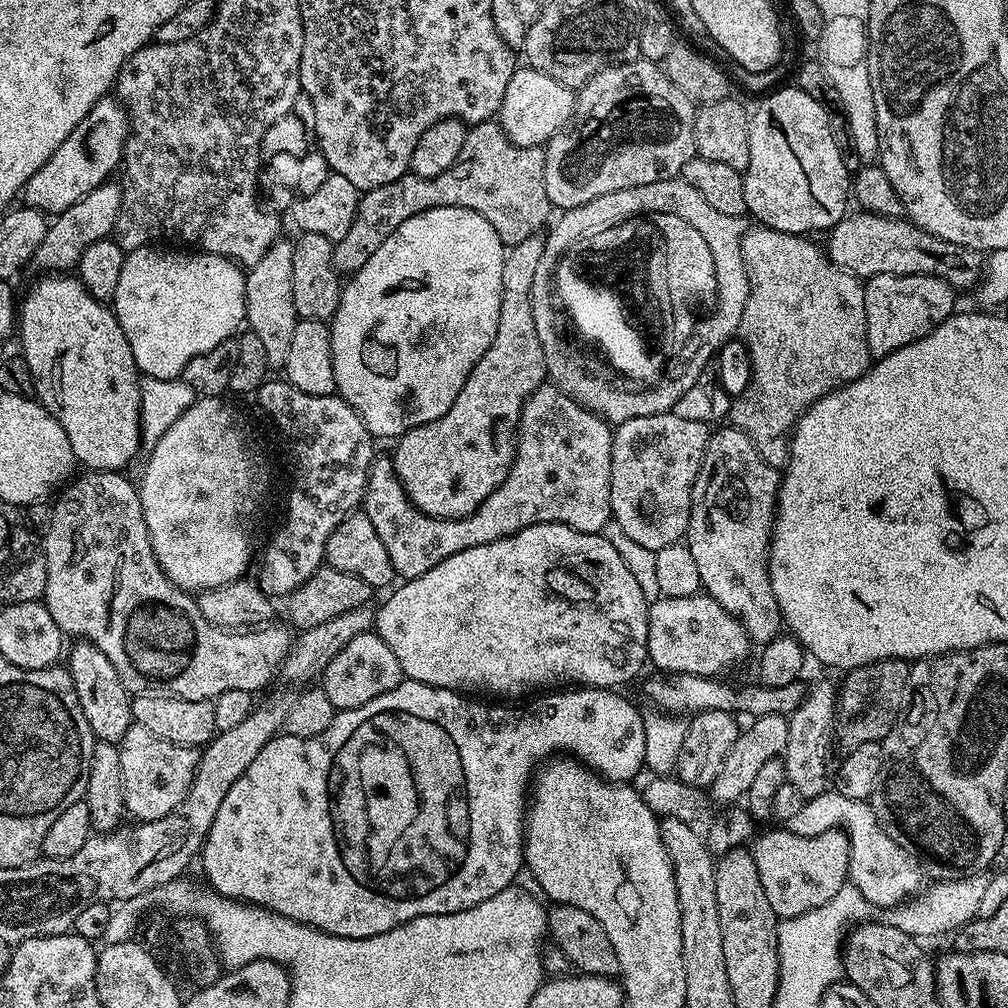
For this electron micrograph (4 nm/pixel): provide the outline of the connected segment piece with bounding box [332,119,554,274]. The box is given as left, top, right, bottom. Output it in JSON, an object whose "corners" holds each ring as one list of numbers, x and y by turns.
{"corners":[[495,119,471,125,462,154,458,154,450,170,442,170,442,174,434,178,409,174,361,195,354,222,350,222,350,230,346,230,346,238,335,241,332,246,337,272,351,274,362,270,370,254,374,254,374,250,378,250,378,246,382,246,382,242,386,242,406,218,414,218,414,214,422,214,431,208,454,206,482,214,482,218,494,226,505,246,537,235,540,227,549,223,548,215,554,212,550,198,546,198,544,154,543,147,519,148,510,142]]}

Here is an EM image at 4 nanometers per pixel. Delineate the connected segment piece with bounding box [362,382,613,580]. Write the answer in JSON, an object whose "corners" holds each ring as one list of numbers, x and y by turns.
{"corners":[[545,382,540,385,538,390,534,390,534,394,528,396,528,401,524,404,524,409,520,415,520,426,516,434,516,461,512,463,512,468,506,474,506,478,502,482,502,486,498,486,498,490,494,490,494,494,490,494,490,498,486,498,486,502,482,502,482,506,478,506,478,510,471,512,469,516,463,516,460,520,443,520,442,518,434,518,428,516,422,510,418,510,412,505,412,500,405,494,403,486,396,478,396,467,392,464,391,455,377,455,372,462,372,469,368,471,368,481,366,482,366,490,364,491,364,502,362,510,370,518,370,522,374,522,374,530,378,530,378,538,382,538,382,546,386,546,386,554,390,554,390,562,394,562,394,570,397,577,404,580,413,580,422,574,426,574,426,570,430,570,434,566,438,566,438,562,442,562,446,558,450,558,450,554,458,554,462,550,470,550,474,546,486,546,490,542,498,542,502,538,512,536,518,530,526,530,535,524,565,524,579,532,603,533,608,521,612,519,612,507,610,506,610,450,612,449,613,429,610,427,609,421,603,416,595,413,590,408,584,407,583,404,572,399,551,382]]}

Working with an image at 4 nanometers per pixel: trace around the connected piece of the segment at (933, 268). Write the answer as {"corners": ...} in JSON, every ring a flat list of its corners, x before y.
{"corners":[[856,210,844,215,827,233,826,255,852,276,937,276,954,290,975,289,982,275,982,256,973,248,958,246,922,230,907,218,879,216]]}

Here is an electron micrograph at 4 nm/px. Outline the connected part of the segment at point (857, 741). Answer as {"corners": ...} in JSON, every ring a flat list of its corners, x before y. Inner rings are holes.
{"corners":[[879,660,851,669,844,681,839,681,836,694,834,748,846,754,863,744,883,742,896,725,906,704,908,670,906,660]]}

